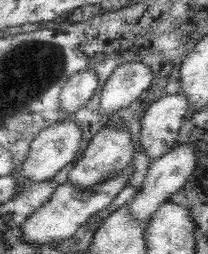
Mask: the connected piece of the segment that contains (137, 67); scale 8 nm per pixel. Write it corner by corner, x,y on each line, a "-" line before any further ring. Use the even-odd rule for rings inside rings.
142,62
117,66
100,92
98,117
109,119
116,111
130,106
150,88
151,80
152,71

